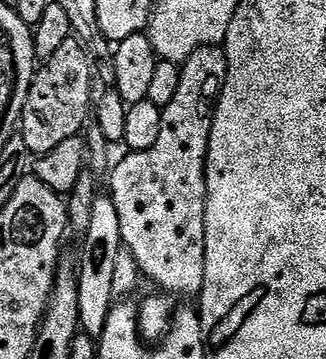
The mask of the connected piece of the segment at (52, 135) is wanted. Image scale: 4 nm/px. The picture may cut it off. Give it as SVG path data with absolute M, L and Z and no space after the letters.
M73 37L54 53L54 57L43 60L42 66L32 78L30 93L26 97L24 112L20 118L18 134L26 141L26 149L39 157L50 153L62 141L70 141L81 134L84 122L89 122L94 111L92 95L92 70L94 64L88 48Z

